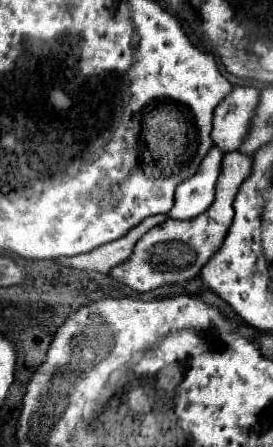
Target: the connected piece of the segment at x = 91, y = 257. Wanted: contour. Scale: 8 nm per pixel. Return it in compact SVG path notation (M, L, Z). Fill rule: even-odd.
M158 214L158 216L150 216L146 220L142 220L136 228L132 228L126 236L118 238L116 242L108 242L104 244L102 248L98 250L92 250L88 254L78 254L78 256L72 256L72 258L58 258L62 264L66 266L72 266L72 268L84 268L84 270L96 270L96 272L110 272L114 266L126 262L132 252L134 252L134 246L136 242L154 226L166 222L168 216L164 214Z

